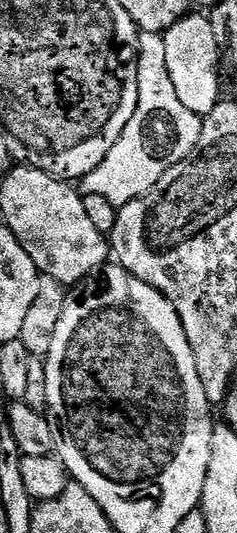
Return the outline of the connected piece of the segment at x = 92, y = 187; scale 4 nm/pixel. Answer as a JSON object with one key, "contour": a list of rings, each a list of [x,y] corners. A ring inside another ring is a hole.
{"contour":[[[139,33],[137,71],[139,72],[139,104],[135,108],[135,116],[131,116],[131,124],[123,128],[123,136],[115,140],[115,148],[107,152],[103,164],[99,164],[99,168],[95,168],[83,180],[84,185],[89,185],[88,194],[103,196],[103,200],[111,200],[111,204],[118,208],[131,204],[145,194],[150,194],[153,186],[159,184],[161,177],[193,151],[195,144],[199,144],[203,121],[202,115],[183,108],[179,95],[175,92],[175,84],[171,84],[171,72],[167,72],[167,44],[162,35]]]}

